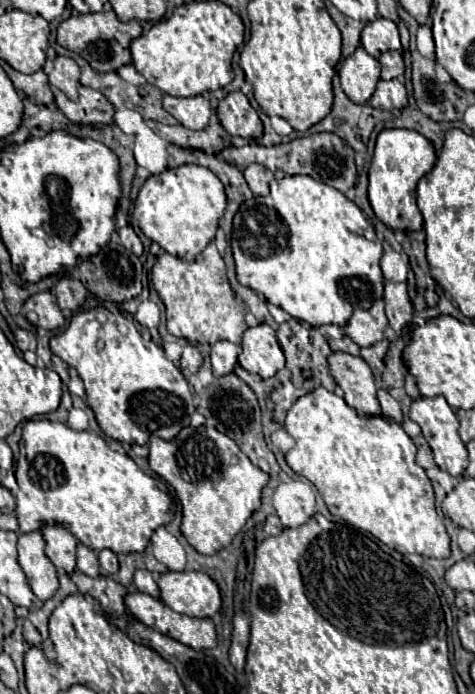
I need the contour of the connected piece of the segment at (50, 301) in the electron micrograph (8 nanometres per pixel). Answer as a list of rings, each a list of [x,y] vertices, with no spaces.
[[[50,291],[36,293],[24,303],[22,315],[30,323],[32,323],[32,313],[36,315],[36,321],[34,321],[36,327],[50,331],[50,329],[60,329],[64,325],[64,315],[60,313],[60,309],[56,305],[56,297]]]

